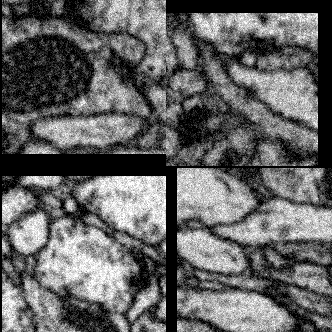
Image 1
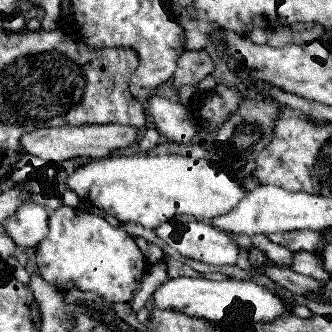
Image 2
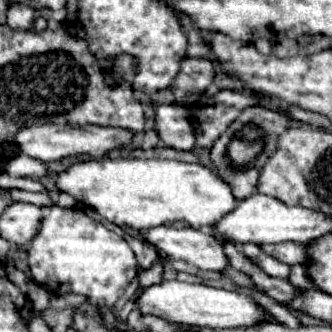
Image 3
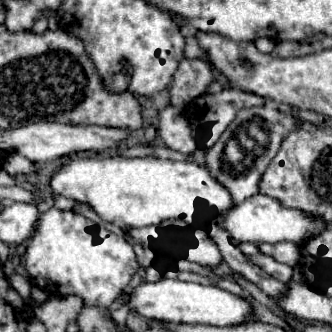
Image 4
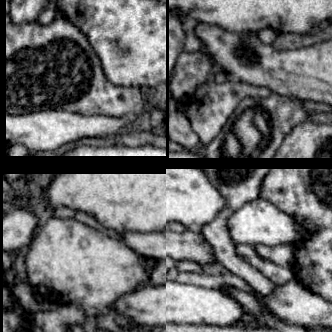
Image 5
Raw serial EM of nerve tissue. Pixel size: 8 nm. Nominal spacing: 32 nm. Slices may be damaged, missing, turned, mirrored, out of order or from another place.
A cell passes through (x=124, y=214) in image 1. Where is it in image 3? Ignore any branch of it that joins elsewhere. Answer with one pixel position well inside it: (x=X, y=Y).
(x=134, y=194)

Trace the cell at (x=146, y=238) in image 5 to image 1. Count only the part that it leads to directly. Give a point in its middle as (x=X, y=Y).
(x=202, y=249)

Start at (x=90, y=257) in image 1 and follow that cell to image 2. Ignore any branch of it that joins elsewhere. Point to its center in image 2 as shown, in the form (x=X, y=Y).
(x=83, y=250)

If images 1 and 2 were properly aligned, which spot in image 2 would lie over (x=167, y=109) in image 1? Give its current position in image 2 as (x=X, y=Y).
(x=179, y=90)

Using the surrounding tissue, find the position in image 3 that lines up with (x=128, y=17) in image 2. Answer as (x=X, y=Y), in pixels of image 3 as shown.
(x=134, y=20)

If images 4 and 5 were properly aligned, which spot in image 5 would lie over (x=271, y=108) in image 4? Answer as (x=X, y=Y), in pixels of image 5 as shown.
(x=273, y=99)

